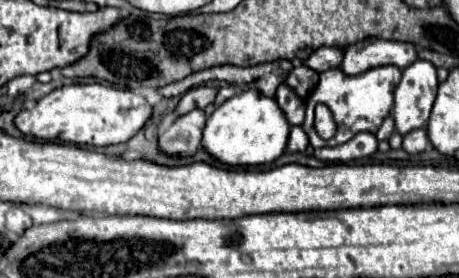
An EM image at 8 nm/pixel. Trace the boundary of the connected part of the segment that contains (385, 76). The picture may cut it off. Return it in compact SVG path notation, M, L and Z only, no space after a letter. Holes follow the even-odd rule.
M394 65L376 67L376 69L370 69L370 71L366 71L364 75L358 75L358 77L348 77L340 69L320 73L318 85L314 87L314 91L306 99L306 119L304 119L304 125L302 125L308 139L310 139L310 145L314 149L336 147L336 145L350 141L354 135L358 135L362 131L376 133L378 127L382 125L382 121L390 115L390 109L394 105L394 89L400 83L400 77L402 77L402 73ZM318 103L326 103L330 107L332 115L334 115L334 121L338 123L338 135L332 137L330 141L324 141L322 137L318 137L318 133L314 129L314 107Z

